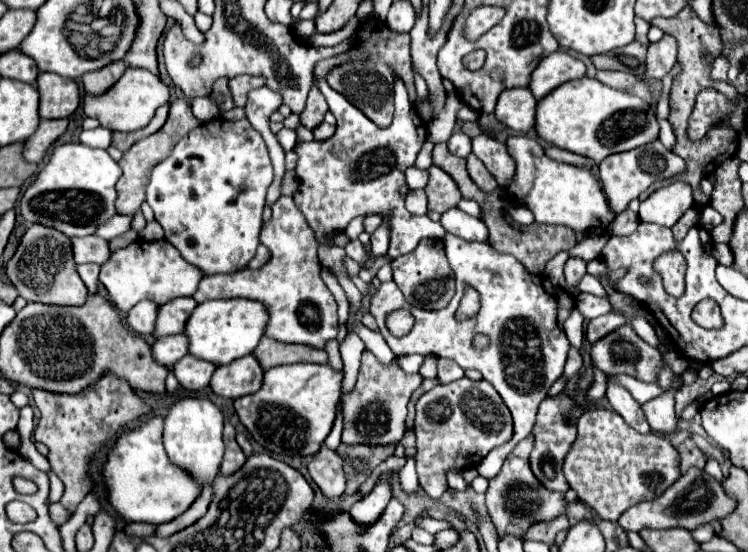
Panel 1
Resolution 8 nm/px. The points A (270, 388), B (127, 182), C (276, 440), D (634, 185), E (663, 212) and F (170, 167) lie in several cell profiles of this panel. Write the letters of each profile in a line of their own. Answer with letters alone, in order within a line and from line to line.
A C
B
D
E
F

